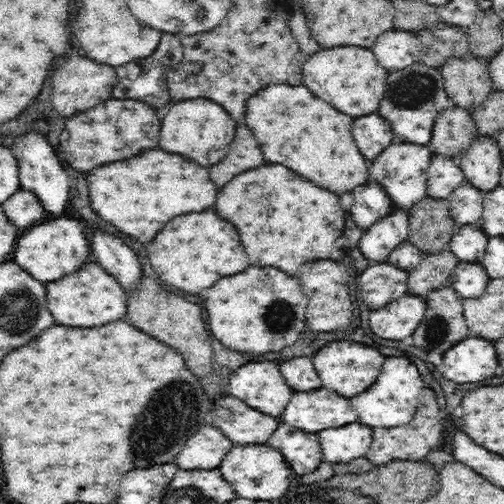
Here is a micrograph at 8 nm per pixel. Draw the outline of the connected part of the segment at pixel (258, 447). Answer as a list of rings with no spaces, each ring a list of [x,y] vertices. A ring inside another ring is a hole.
[[[267,442],[264,444],[234,445],[230,452],[222,459],[218,466],[223,477],[234,487],[240,498],[254,499],[255,501],[274,500],[284,496],[288,484],[296,477],[284,455],[274,450]]]

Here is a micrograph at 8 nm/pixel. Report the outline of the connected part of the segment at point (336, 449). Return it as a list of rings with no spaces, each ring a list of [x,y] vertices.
[[[350,424],[340,430],[322,430],[320,432],[324,460],[350,462],[354,458],[364,457],[372,444],[372,428],[364,424]]]

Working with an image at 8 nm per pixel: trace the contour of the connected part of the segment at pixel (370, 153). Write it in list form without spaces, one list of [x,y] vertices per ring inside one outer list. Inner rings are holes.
[[[376,112],[364,118],[356,118],[352,130],[354,130],[354,140],[360,152],[368,160],[378,158],[378,154],[396,139],[390,124],[382,120]]]

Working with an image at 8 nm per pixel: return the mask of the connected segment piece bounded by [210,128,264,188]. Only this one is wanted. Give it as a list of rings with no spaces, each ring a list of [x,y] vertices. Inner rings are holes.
[[[238,128],[236,138],[230,144],[228,156],[222,162],[210,166],[210,178],[218,188],[222,188],[236,174],[246,172],[248,168],[258,168],[262,164],[264,164],[264,156],[254,134],[248,128]]]

